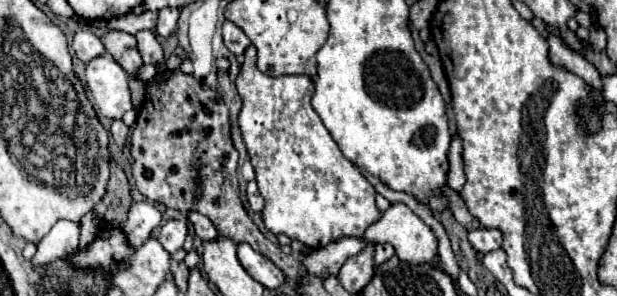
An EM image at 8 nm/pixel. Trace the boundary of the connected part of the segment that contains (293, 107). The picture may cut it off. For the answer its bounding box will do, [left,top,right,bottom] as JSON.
[236,46,382,248]

